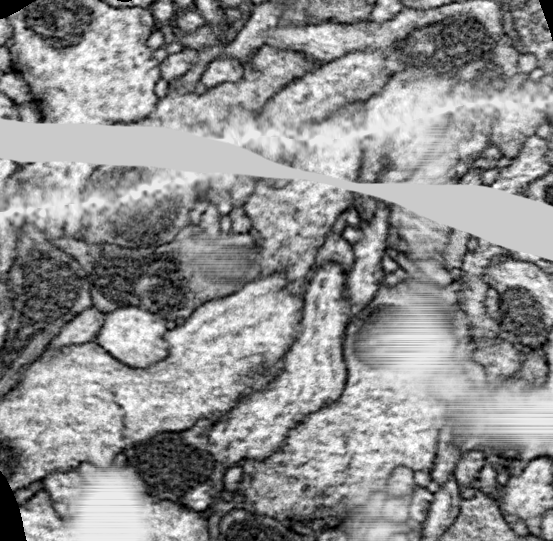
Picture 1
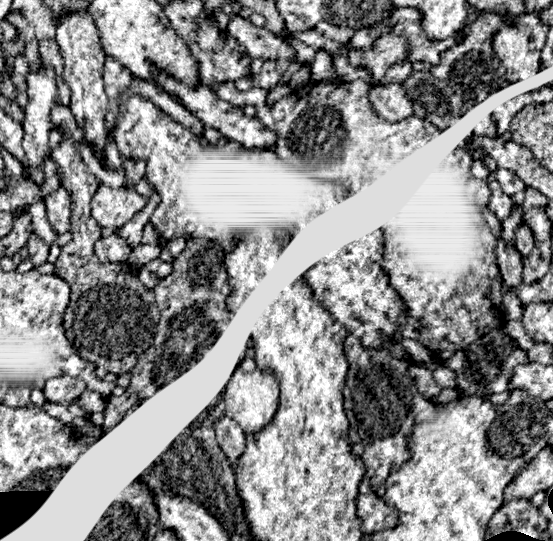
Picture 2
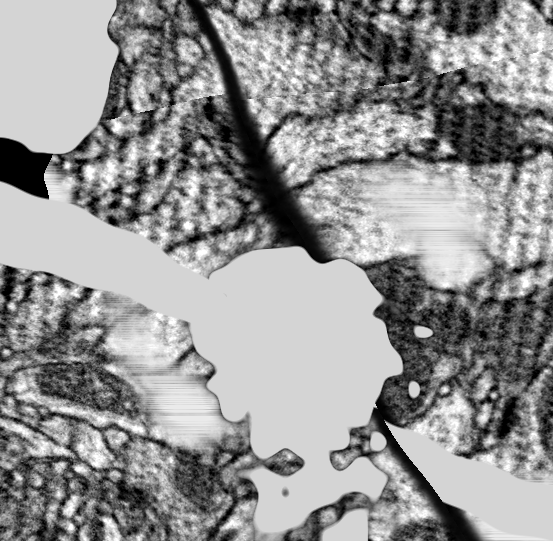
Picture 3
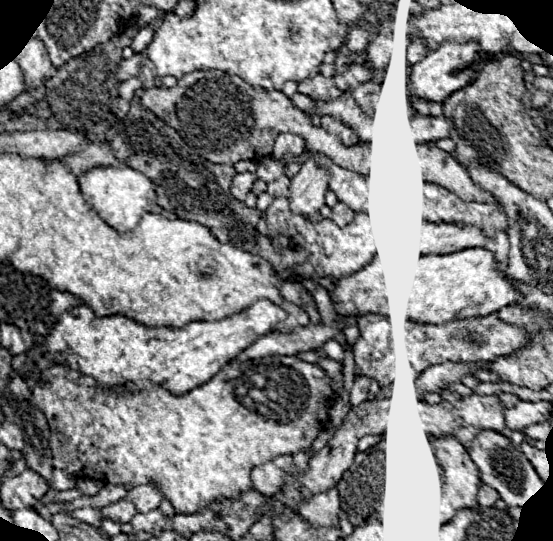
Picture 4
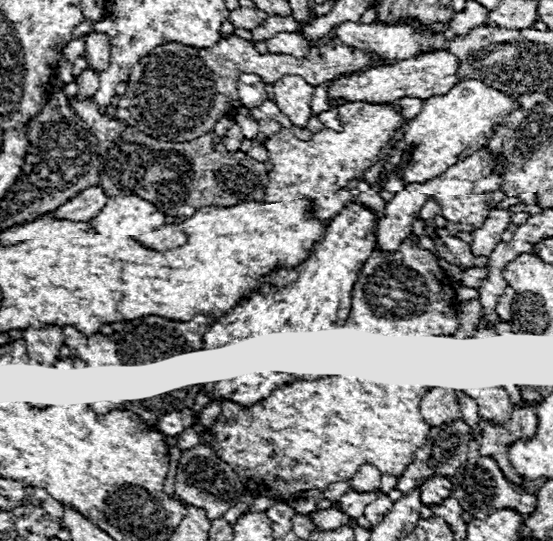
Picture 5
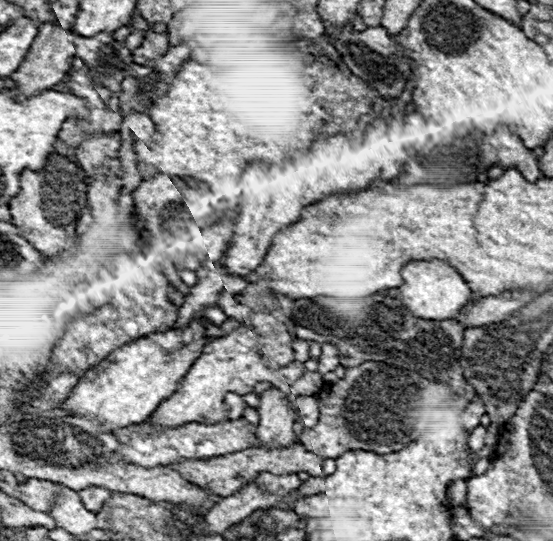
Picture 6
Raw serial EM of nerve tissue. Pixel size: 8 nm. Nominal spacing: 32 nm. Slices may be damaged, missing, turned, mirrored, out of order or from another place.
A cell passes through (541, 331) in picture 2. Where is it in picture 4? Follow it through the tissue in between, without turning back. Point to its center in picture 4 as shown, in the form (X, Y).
(25, 490)

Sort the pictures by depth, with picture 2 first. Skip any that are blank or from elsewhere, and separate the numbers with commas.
2, 5, 1, 6, 3, 4

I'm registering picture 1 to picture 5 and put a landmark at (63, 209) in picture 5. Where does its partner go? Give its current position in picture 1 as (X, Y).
(67, 333)

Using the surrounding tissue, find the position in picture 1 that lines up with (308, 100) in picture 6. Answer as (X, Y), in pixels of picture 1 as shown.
(305, 476)

